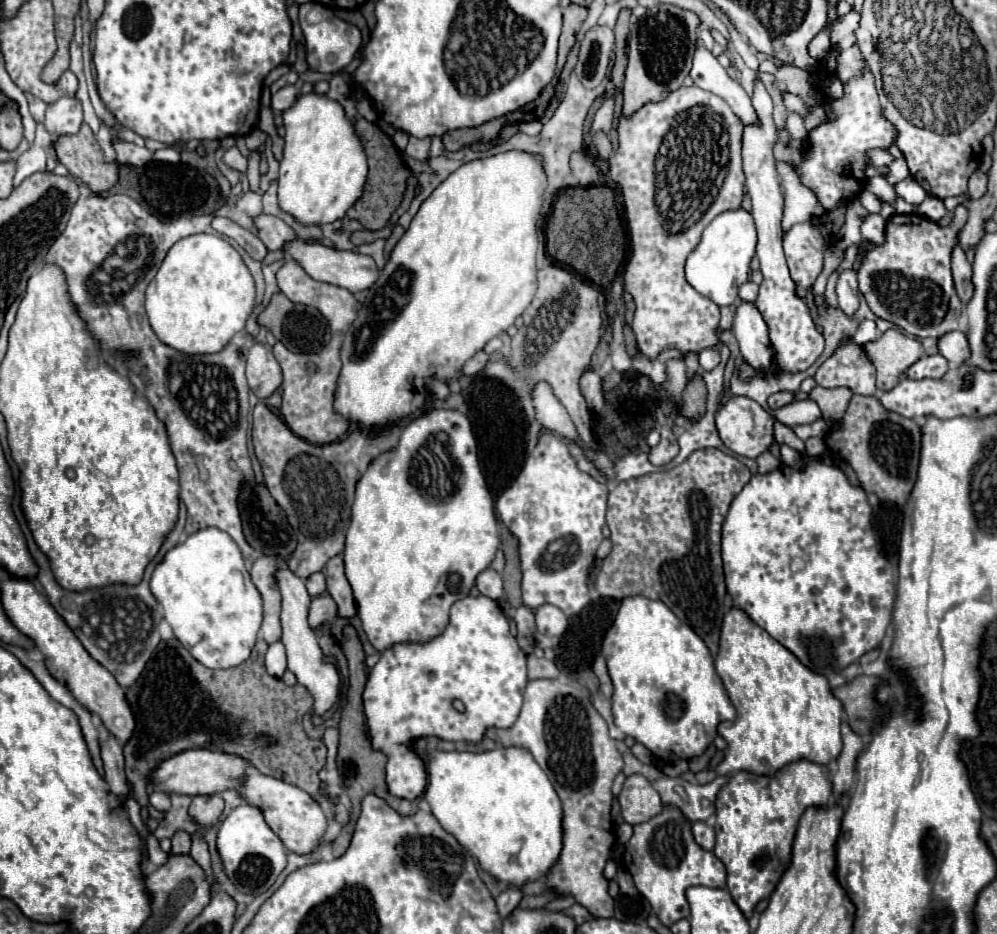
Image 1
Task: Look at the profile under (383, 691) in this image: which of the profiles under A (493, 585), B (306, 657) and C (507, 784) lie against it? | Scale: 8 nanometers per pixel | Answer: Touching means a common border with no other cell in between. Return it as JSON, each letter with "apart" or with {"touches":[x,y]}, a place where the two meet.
{"A":{"touches":[491,598]},"B":"apart","C":{"touches":[426,778]}}

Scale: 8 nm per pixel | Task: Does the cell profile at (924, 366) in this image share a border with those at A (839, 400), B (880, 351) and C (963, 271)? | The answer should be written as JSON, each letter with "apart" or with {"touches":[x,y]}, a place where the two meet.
{"A":"apart","B":{"touches":[913,363]},"C":"apart"}

